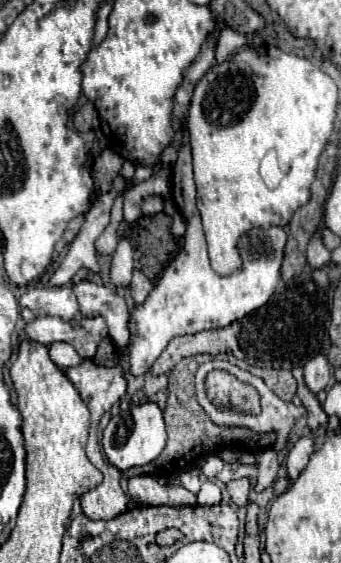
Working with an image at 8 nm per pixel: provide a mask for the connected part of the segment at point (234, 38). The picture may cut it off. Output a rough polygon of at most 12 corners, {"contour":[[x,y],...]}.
{"contour":[[224,27],[216,43],[216,63],[246,47],[246,37]]}

